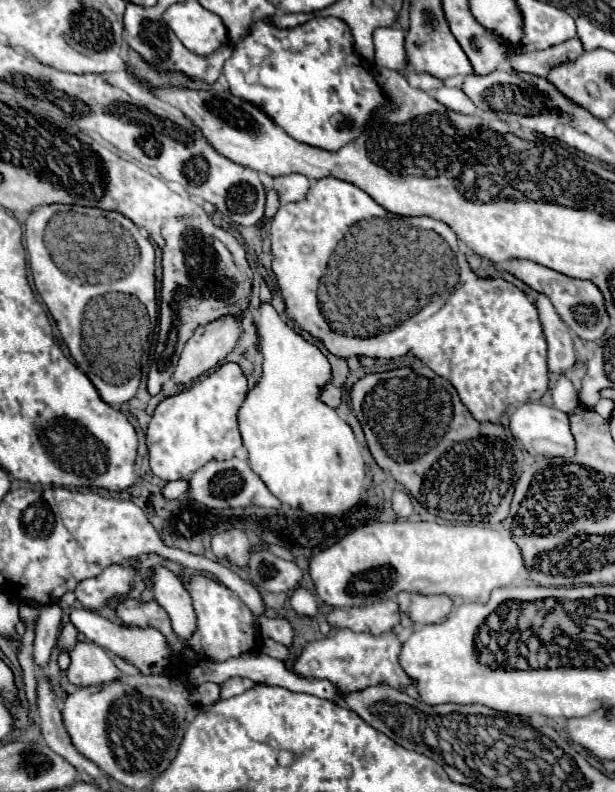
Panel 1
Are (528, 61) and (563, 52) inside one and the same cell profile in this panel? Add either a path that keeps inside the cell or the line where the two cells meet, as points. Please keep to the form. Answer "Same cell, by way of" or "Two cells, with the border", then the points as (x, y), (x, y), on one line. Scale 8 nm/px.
Same cell, by way of (545, 57)

